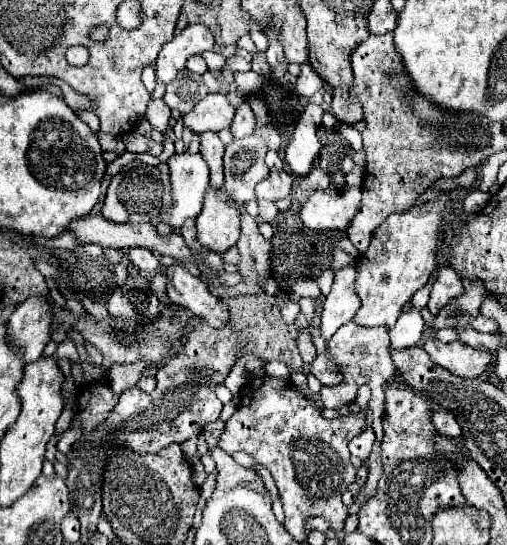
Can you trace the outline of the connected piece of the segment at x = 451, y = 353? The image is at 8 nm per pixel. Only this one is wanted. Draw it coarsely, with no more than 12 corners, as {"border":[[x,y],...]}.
{"border":[[423,343],[433,363],[455,377],[479,377],[491,357],[465,343]]}

